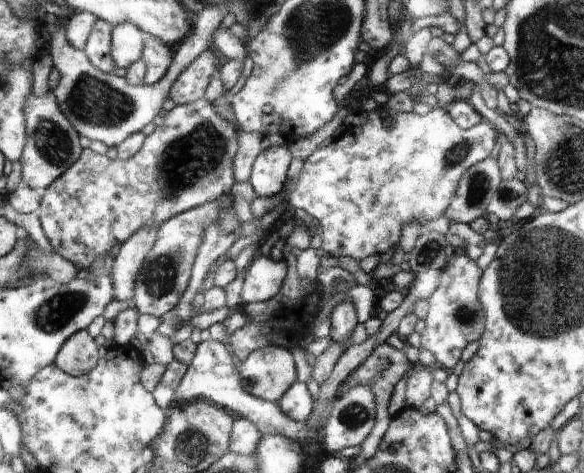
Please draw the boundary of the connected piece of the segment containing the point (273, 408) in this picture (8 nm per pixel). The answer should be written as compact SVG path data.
M208 338L197 344L192 361L188 364L188 371L182 377L181 385L177 389L176 402L188 403L194 399L204 399L214 405L225 407L249 419L262 436L284 435L294 439L294 441L308 441L310 443L310 433L306 429L304 421L294 421L285 413L282 413L277 402L260 399L254 394L245 390L240 383L239 364L233 354L226 349L226 346L218 340Z

